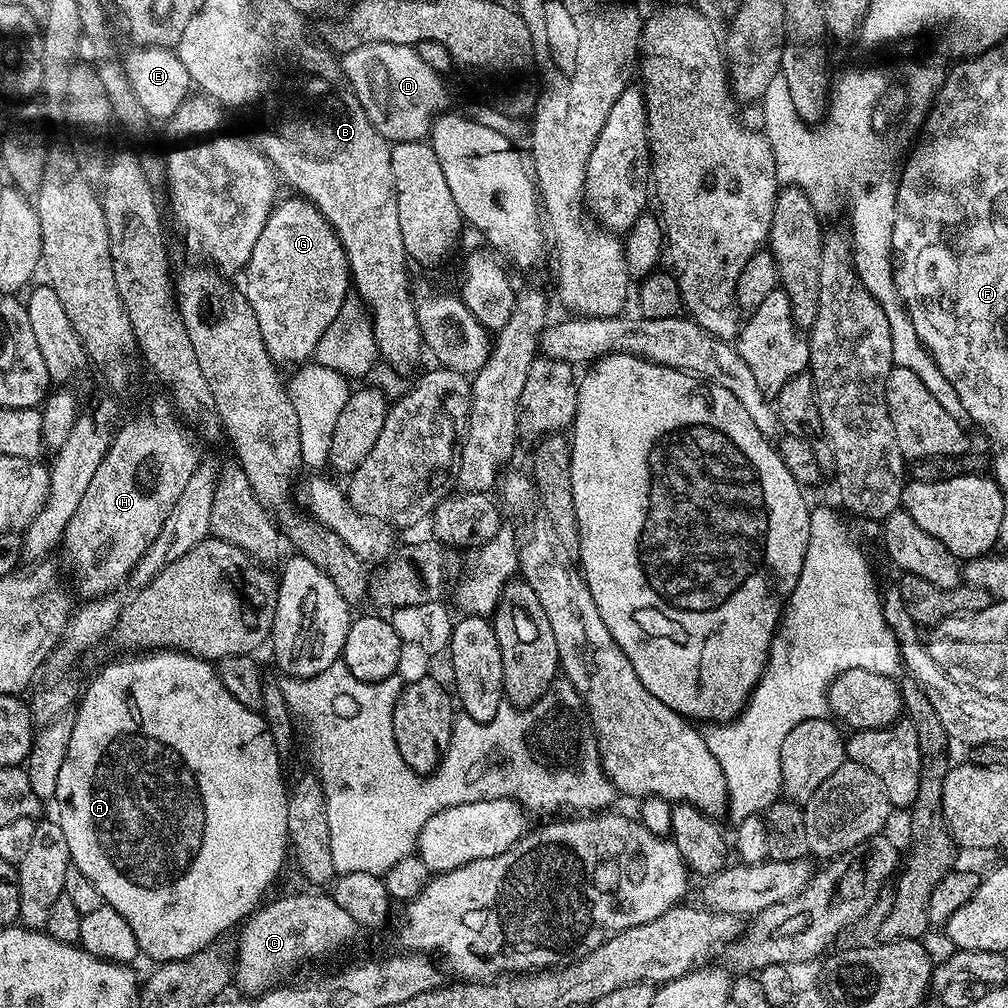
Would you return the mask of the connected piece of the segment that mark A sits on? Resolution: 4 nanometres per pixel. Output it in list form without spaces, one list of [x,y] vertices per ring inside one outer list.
[[[179,650],[136,654],[133,660],[116,660],[106,665],[89,684],[87,681],[74,708],[70,746],[66,750],[66,762],[62,762],[62,771],[58,774],[54,819],[62,826],[62,834],[66,834],[72,864],[82,870],[94,886],[98,886],[98,894],[102,894],[104,902],[130,922],[130,930],[134,930],[134,938],[138,938],[141,953],[156,960],[152,962],[181,960],[202,950],[205,944],[223,937],[227,933],[224,931],[234,927],[236,920],[248,920],[261,905],[264,891],[275,882],[284,864],[284,856],[286,860],[290,852],[286,826],[288,788],[286,782],[284,784],[280,760],[282,753],[274,746],[274,738],[263,715],[230,698],[215,667],[199,656],[190,656]]]

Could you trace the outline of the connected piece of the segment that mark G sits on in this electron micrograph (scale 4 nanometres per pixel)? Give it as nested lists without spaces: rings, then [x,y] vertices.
[[[281,199],[273,207],[266,226],[262,226],[262,234],[258,234],[258,242],[254,242],[254,254],[250,254],[248,265],[242,269],[244,297],[250,302],[250,310],[254,310],[254,318],[258,318],[262,342],[278,366],[300,366],[315,357],[322,334],[326,334],[328,327],[345,311],[348,288],[350,292],[348,259],[338,234],[309,200],[295,199]]]

